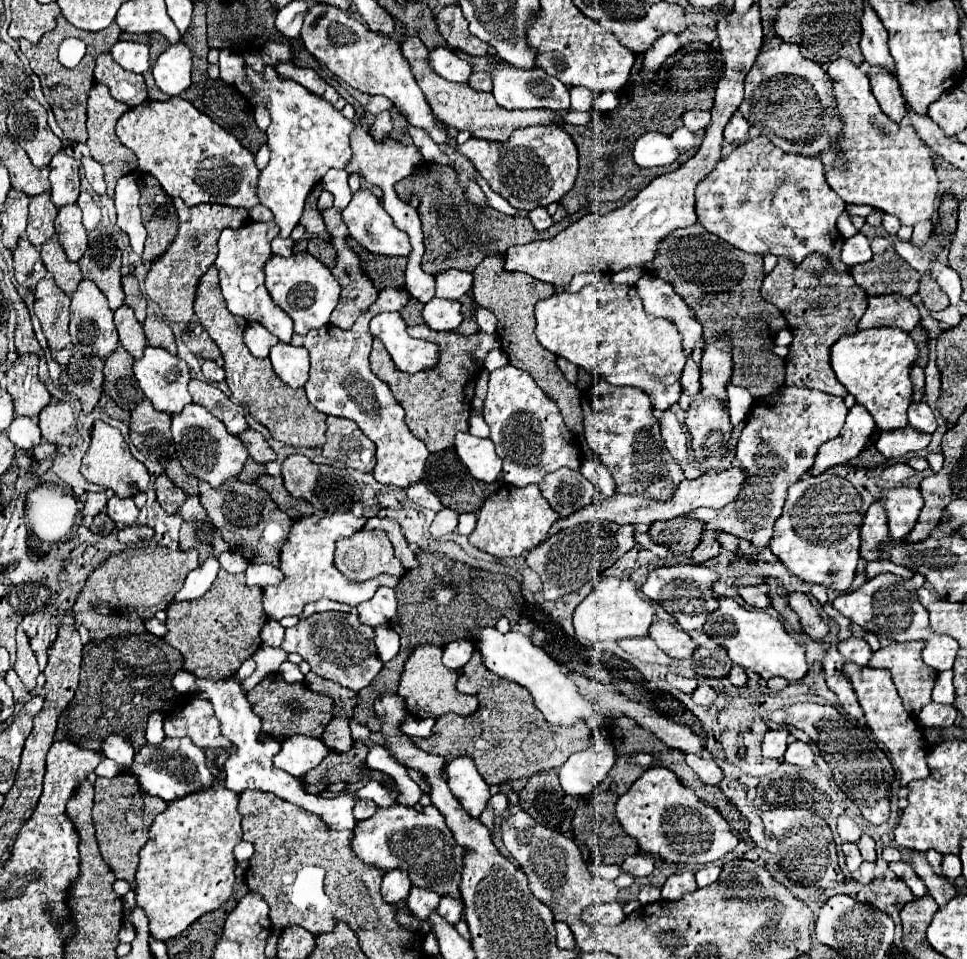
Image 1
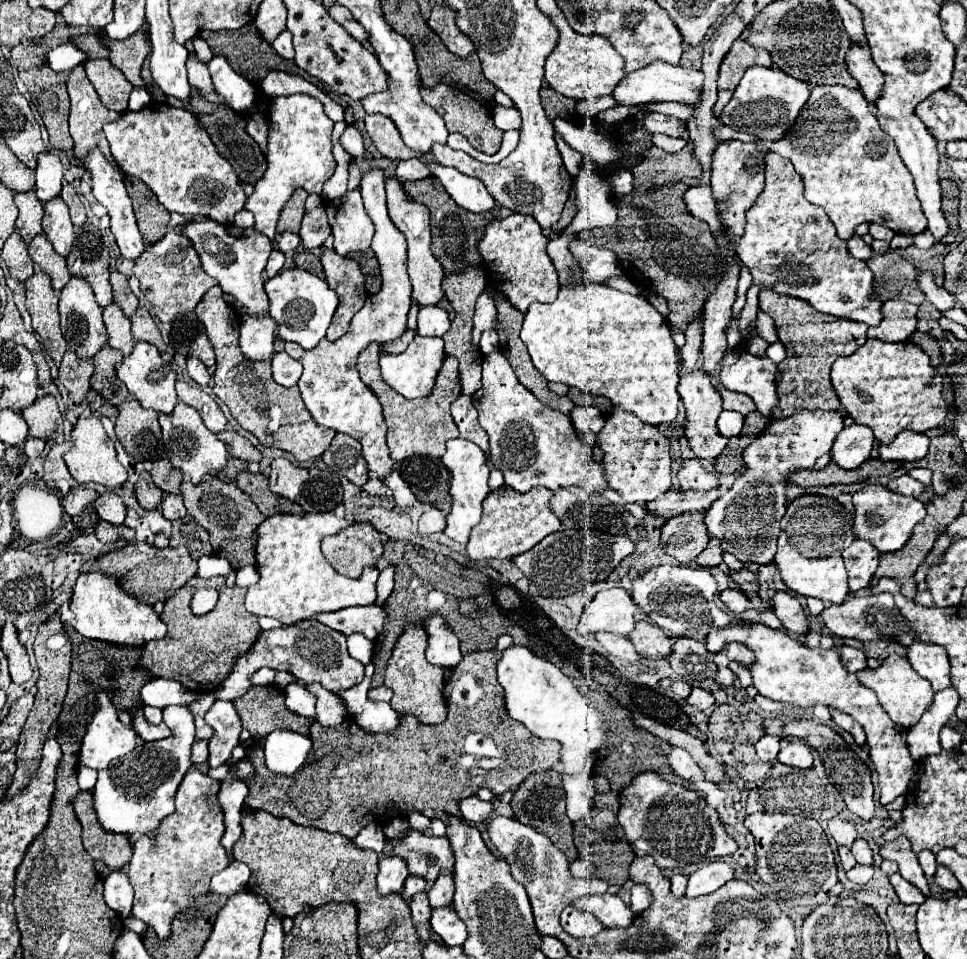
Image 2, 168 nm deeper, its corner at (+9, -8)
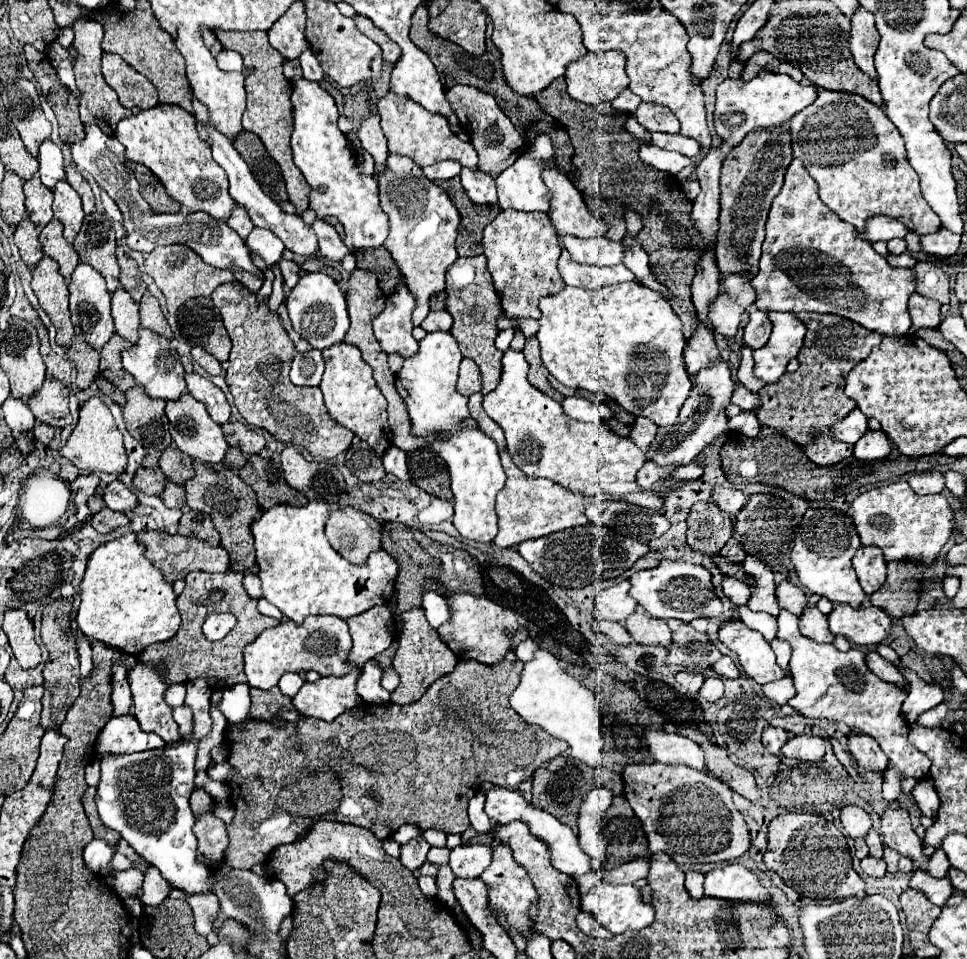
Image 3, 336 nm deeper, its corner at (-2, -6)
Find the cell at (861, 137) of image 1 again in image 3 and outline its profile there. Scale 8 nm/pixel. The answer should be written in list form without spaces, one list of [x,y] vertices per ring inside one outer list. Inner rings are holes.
[[[821,90],[817,100],[809,104],[803,112],[791,118],[791,138],[793,138],[793,156],[803,160],[809,174],[819,184],[821,200],[845,222],[855,228],[863,228],[867,216],[885,214],[903,222],[915,234],[929,234],[941,228],[939,216],[929,208],[919,190],[917,172],[911,168],[905,156],[905,142],[899,136],[899,130],[885,116],[883,108],[871,104],[869,100],[835,90]]]

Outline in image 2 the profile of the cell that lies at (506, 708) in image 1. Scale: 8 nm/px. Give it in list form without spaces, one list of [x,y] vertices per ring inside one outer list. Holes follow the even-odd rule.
[[[472,652],[460,660],[444,686],[448,718],[442,724],[426,726],[412,716],[400,716],[400,726],[394,734],[366,734],[350,716],[336,728],[322,728],[314,722],[314,726],[310,726],[310,738],[314,744],[312,758],[308,758],[304,770],[292,778],[268,774],[268,770],[264,770],[262,748],[248,752],[248,758],[256,768],[256,776],[252,778],[250,792],[246,796],[248,808],[262,808],[302,826],[354,838],[360,828],[376,822],[376,816],[378,820],[388,822],[392,816],[406,816],[408,810],[418,810],[428,818],[440,818],[446,822],[448,812],[458,816],[456,802],[464,796],[476,794],[480,788],[488,788],[496,796],[514,792],[532,772],[556,766],[560,762],[562,744],[556,740],[536,738],[524,724],[508,718],[504,688],[496,680],[496,658],[500,658],[500,654]]]

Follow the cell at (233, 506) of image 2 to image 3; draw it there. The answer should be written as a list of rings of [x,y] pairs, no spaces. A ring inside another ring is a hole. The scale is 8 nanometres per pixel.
[[[199,460],[193,462],[193,470],[195,476],[183,484],[187,490],[187,506],[191,510],[207,512],[213,518],[215,528],[221,534],[221,546],[227,548],[227,552],[231,552],[233,572],[243,572],[251,568],[255,564],[255,548],[253,548],[253,536],[249,526],[251,520],[255,520],[255,516],[259,516],[261,512],[255,500],[255,492],[239,478],[237,470],[229,470],[229,468],[213,470],[211,466]]]

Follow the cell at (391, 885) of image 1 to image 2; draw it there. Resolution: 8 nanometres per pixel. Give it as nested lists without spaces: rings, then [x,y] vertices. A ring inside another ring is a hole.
[[[386,854],[380,858],[380,872],[376,878],[380,896],[400,894],[406,878],[408,878],[408,870],[406,870],[402,858],[392,858]]]

